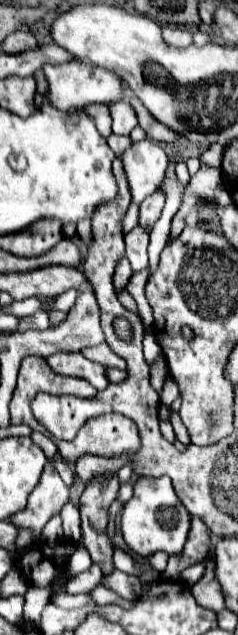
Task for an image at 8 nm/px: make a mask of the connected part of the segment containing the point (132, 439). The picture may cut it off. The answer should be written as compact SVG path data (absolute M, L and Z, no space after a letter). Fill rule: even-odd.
M108 414L108 422L87 423L87 429L81 429L74 442L57 444L57 448L67 462L75 462L85 452L97 456L131 454L139 448L137 426L125 416Z

